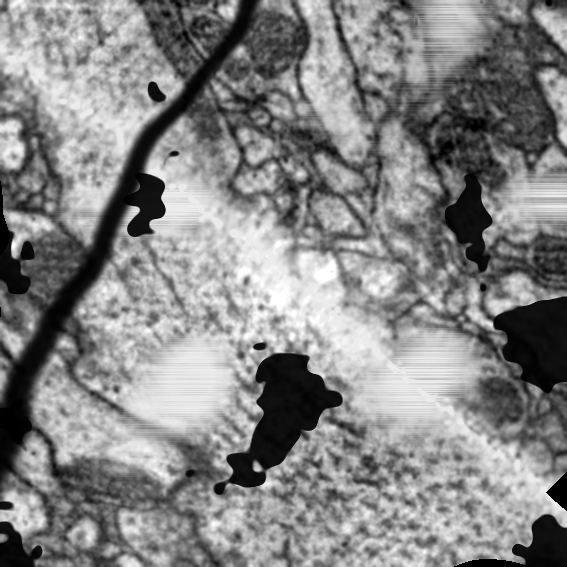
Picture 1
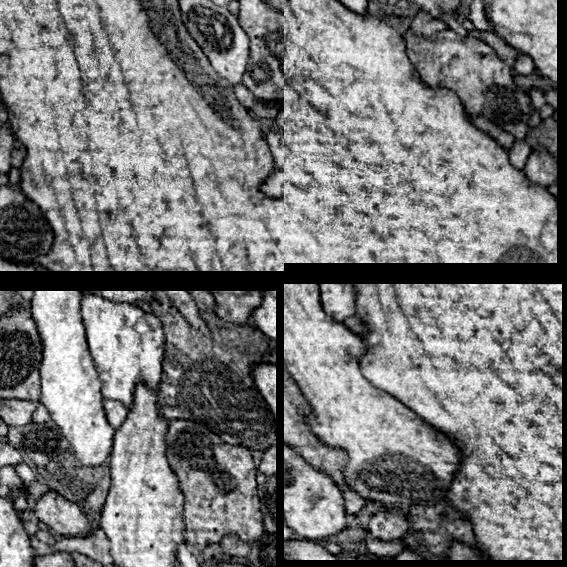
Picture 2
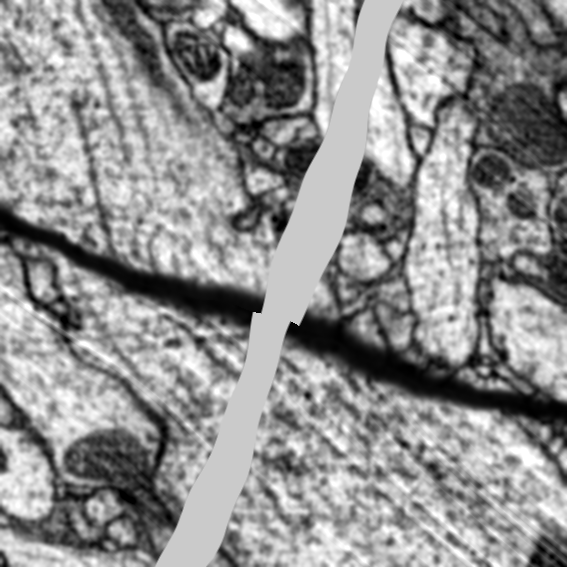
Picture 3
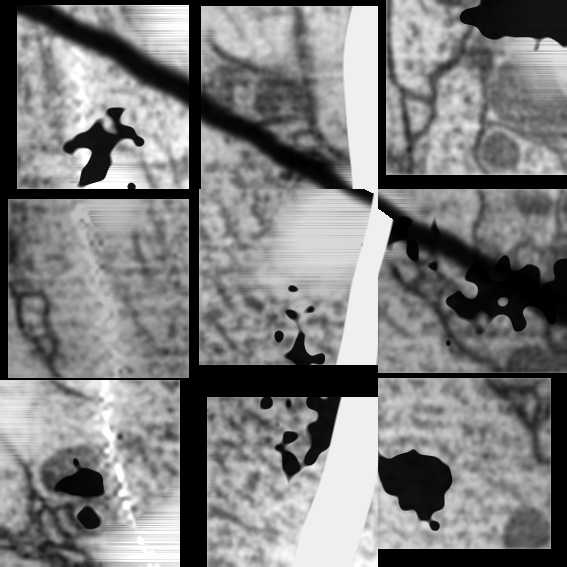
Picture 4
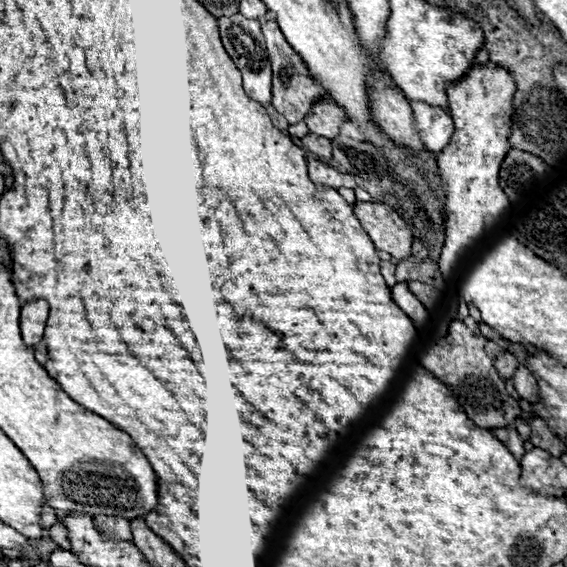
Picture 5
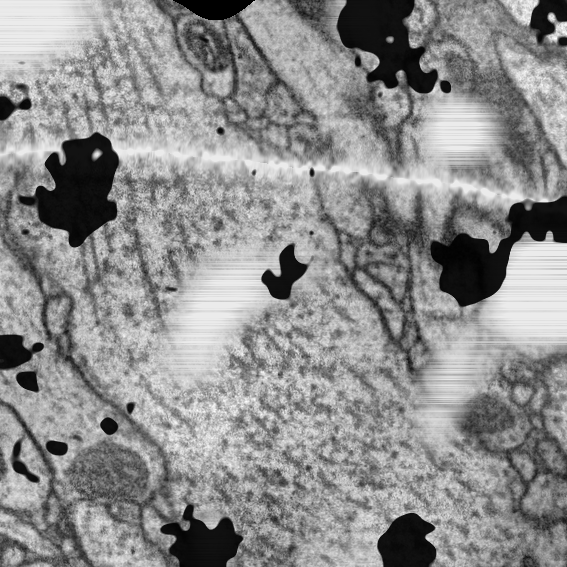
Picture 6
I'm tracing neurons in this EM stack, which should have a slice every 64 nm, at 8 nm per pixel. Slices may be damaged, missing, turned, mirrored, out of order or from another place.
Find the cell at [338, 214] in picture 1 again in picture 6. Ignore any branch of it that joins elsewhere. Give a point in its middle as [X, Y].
[349, 211]

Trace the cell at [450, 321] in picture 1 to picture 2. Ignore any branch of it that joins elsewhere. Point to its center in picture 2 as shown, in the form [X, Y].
[425, 25]

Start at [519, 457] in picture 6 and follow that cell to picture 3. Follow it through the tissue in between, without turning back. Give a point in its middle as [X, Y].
[544, 432]

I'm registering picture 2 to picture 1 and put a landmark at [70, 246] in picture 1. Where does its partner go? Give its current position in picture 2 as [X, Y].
[37, 212]

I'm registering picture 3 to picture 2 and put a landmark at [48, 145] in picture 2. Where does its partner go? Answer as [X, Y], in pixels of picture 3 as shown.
[18, 173]

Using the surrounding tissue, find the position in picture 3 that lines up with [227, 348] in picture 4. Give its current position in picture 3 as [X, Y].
[234, 337]

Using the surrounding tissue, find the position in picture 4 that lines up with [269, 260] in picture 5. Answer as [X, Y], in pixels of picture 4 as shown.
[234, 212]

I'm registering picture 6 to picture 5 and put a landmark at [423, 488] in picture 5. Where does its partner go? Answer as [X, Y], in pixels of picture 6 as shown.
[439, 514]

